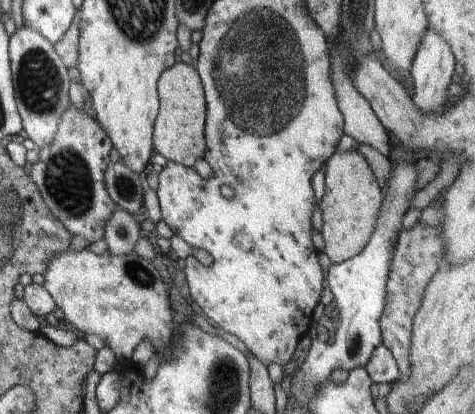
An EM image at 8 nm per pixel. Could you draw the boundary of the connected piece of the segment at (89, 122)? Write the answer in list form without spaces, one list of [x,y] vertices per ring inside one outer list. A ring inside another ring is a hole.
[[[70,103],[70,108],[62,114],[54,142],[39,149],[38,162],[27,168],[52,216],[72,236],[80,236],[89,244],[104,238],[104,226],[112,212],[119,208],[112,202],[104,184],[104,170],[111,163],[112,147],[110,137],[102,130],[98,120]]]

